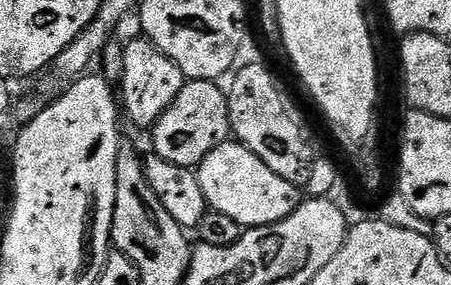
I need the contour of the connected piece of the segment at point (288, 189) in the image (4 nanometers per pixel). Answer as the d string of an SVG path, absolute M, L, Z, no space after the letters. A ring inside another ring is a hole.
M228 142L217 146L197 166L201 190L208 205L221 214L229 214L233 222L243 225L244 229L259 228L262 224L275 224L298 210L301 203L300 185L285 182L257 154L253 154L241 143Z

